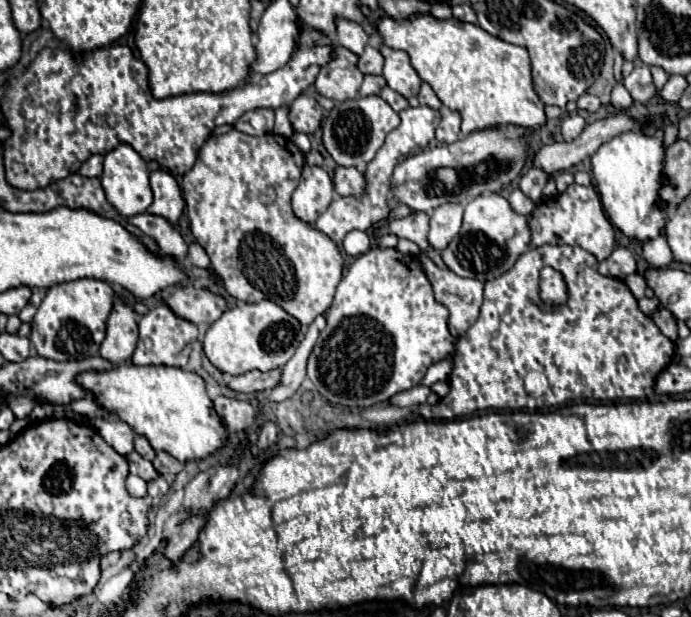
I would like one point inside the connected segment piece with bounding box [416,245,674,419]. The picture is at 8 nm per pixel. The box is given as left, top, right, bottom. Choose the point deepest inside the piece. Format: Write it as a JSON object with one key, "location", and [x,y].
{"location":[598,346]}

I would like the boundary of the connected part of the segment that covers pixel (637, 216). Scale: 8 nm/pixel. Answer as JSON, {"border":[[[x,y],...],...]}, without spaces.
{"border":[[[642,131],[624,132],[604,143],[592,155],[592,177],[596,179],[596,189],[604,211],[608,219],[628,237],[648,241],[664,231],[666,209],[658,209],[658,213],[654,213],[654,203],[662,181],[662,159],[662,133],[646,137]]]}

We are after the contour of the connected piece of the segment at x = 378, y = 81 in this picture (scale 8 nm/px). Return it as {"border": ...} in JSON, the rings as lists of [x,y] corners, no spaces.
{"border":[[[364,75],[364,83],[360,87],[360,97],[368,97],[368,95],[380,95],[382,87],[386,85],[384,77],[378,75]]]}

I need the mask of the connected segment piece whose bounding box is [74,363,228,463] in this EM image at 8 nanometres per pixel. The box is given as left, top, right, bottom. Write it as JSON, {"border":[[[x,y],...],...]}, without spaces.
{"border":[[[120,363],[106,371],[82,371],[74,381],[84,387],[112,417],[128,423],[134,433],[146,437],[154,451],[166,451],[178,461],[204,459],[226,443],[226,427],[216,415],[204,389],[204,379],[178,367],[136,367]]]}

